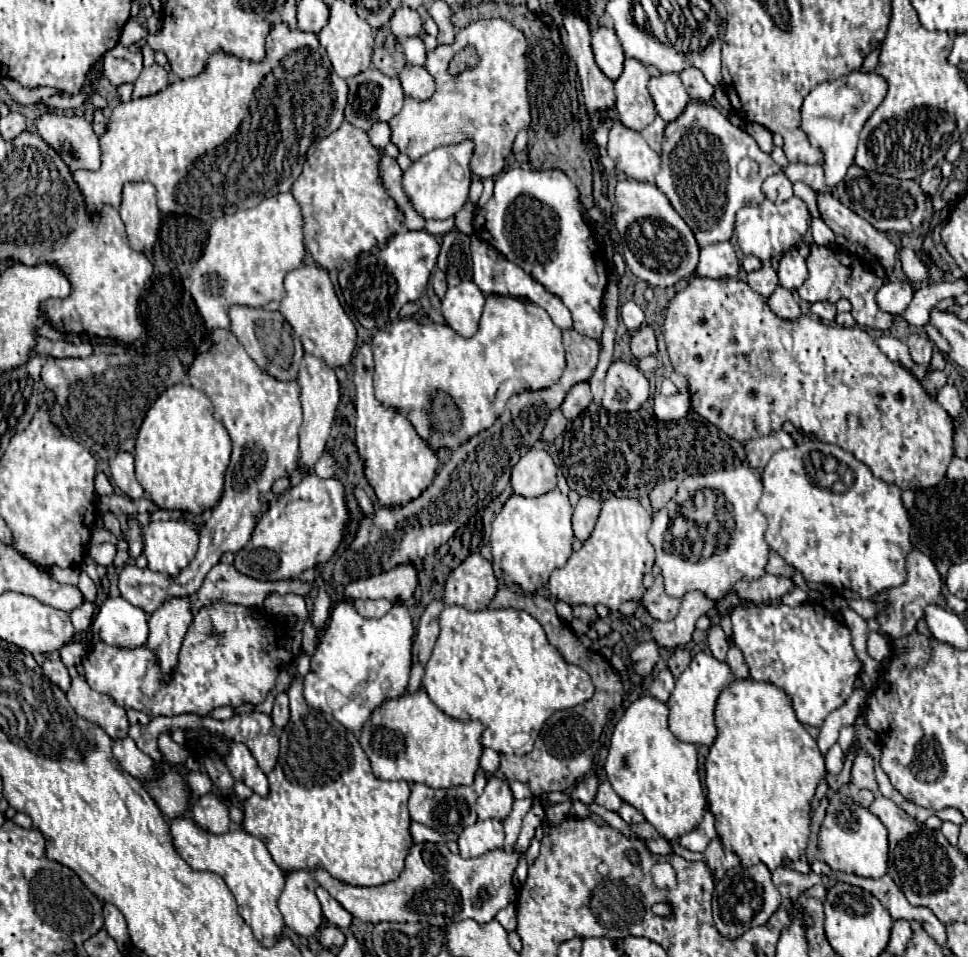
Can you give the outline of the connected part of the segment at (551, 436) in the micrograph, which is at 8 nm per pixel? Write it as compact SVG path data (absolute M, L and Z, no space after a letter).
M557 408L557 410L551 410L547 420L545 420L545 426L543 426L543 432L541 432L541 440L543 442L553 442L557 436L563 434L567 426L567 418L563 416L563 412Z

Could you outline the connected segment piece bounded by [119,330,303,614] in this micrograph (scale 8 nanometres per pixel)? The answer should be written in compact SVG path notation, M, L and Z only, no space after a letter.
M217 330L207 336L207 340L199 346L187 376L195 388L203 390L211 398L215 416L225 424L233 440L233 454L225 472L223 494L213 506L209 522L203 524L199 550L189 566L185 566L177 576L149 572L149 568L141 570L133 562L127 562L121 570L121 596L147 614L155 612L171 596L185 596L199 590L203 578L211 566L219 562L223 552L239 552L249 542L255 528L255 516L261 508L261 488L267 488L263 482L271 480L273 484L273 480L289 476L299 466L299 428L303 416L297 382L285 384L261 372L231 330Z

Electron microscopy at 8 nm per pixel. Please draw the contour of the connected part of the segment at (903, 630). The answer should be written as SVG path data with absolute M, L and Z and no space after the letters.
M913 550L907 556L907 580L901 588L893 588L893 592L885 592L885 596L875 596L875 602L887 602L889 608L887 612L881 616L877 616L881 628L893 638L903 638L909 636L911 632L915 632L917 622L925 616L925 608L935 604L935 606L945 606L947 604L947 596L943 594L943 578L937 570L937 566L933 564L933 560L929 556L925 556L919 550Z

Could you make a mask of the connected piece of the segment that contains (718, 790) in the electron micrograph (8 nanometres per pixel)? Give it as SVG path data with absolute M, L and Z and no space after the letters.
M745 678L745 680L733 680L721 694L717 700L717 708L715 708L715 726L717 726L717 738L713 742L713 746L709 748L709 754L705 758L705 786L707 786L707 800L709 800L709 810L715 816L715 828L719 838L723 840L723 844L733 850L739 858L741 864L749 866L749 864L757 864L763 862L767 864L769 870L775 870L777 866L785 866L785 862L789 860L797 860L807 846L809 840L809 804L811 798L815 794L815 788L819 786L819 782L825 778L825 760L819 754L817 742L807 734L807 730L803 728L803 724L795 718L795 710L791 706L791 698L777 686L769 684L769 682L757 682L753 678Z

